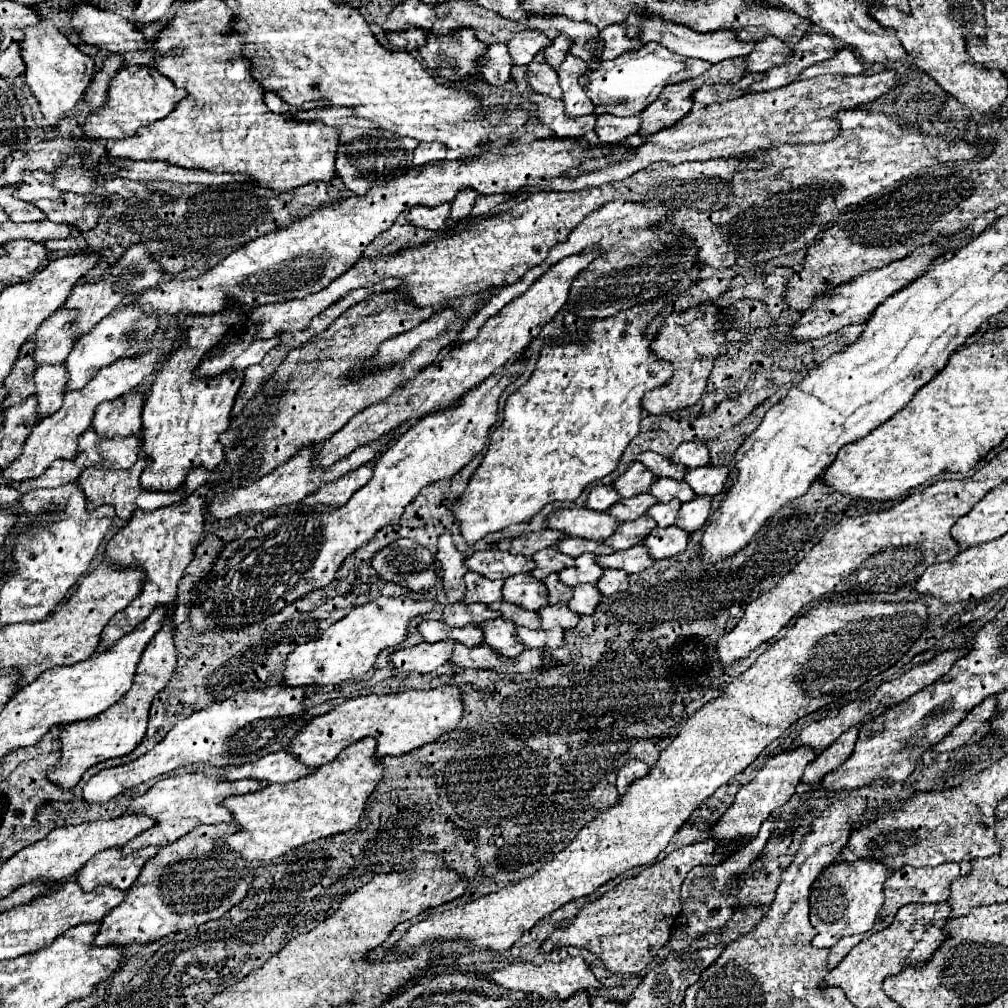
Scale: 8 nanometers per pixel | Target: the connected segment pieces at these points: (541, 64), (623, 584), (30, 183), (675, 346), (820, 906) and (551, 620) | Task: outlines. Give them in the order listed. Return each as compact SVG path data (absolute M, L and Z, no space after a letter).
M539 52L535 56L535 60L529 64L529 78L527 80L535 92L547 94L551 98L561 98L561 86L559 86L557 72L545 62L543 52Z
M605 570L605 574L597 582L597 588L599 588L599 592L603 592L603 596L615 594L615 592L625 592L629 588L629 576L627 576L627 572Z
M25 172L23 182L13 194L25 202L35 202L41 198L57 200L61 196L61 192L53 186L53 178L47 172Z
M709 302L693 306L685 312L673 312L663 320L663 324L659 326L659 334L651 342L651 350L659 360L669 360L675 372L671 380L663 384L663 388L655 388L655 392L647 392L647 396L643 396L643 410L647 410L649 414L671 414L675 410L693 406L701 398L717 354L727 348L725 334L719 330L719 320L719 308Z
M877 860L833 862L813 882L809 892L811 924L817 928L817 936L811 944L817 948L831 948L845 936L863 934L873 928L877 912L883 904L883 884L891 872Z
M565 602L539 610L539 616L541 616L541 628L545 628L545 630L555 628L555 626L569 630L569 628L575 628L579 624L579 614L571 612Z

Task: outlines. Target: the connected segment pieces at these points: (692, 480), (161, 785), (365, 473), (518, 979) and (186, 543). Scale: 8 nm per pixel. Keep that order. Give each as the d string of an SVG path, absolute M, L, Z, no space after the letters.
M701 466L693 468L685 474L685 482L699 494L699 496L715 496L723 492L723 486L727 482L729 470L723 466Z
M183 774L183 776L171 776L165 780L157 780L147 794L137 796L135 800L131 800L127 814L145 814L151 818L157 818L157 824L153 828L149 828L147 832L135 836L133 840L129 840L121 850L123 854L131 854L139 848L145 846L167 846L173 844L175 840L179 840L181 836L185 836L187 832L191 832L193 828L201 826L201 824L221 824L221 822L231 822L233 816L231 812L227 812L227 808L223 808L223 800L229 796L237 796L237 794L247 794L247 792L257 792L261 790L261 782L259 780L223 780L221 776L207 776L207 774Z
M373 462L359 466L357 470L351 470L345 476L341 476L339 480L331 484L323 484L323 488L315 492L317 502L319 504L345 504L353 496L355 490L359 490L371 480L371 476L373 476Z
M569 956L561 962L541 962L541 964L535 964L535 962L515 962L515 964L509 964L505 968L499 968L499 970L491 970L487 976L485 976L489 982L495 982L503 988L509 988L509 990L523 990L523 992L533 992L533 994L539 994L541 998L569 998L573 996L575 992L579 990L593 990L593 988L601 988L601 982L593 976L593 972L589 970L587 962L583 956Z
M209 486L197 488L193 494L189 494L185 500L157 508L157 510L137 510L131 520L127 522L125 528L121 528L107 544L107 560L111 560L117 566L131 566L131 564L141 564L147 580L143 584L143 592L123 610L115 616L115 624L109 624L103 630L103 646L109 648L119 636L131 632L139 620L145 620L155 606L171 606L175 604L177 596L177 584L183 576L183 570L189 566L193 560L193 550L197 542L203 538L203 506L207 498Z

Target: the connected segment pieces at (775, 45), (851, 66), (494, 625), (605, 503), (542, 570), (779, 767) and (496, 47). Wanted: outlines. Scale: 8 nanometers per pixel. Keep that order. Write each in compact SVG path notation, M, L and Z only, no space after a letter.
M769 36L761 42L755 42L755 50L747 56L747 68L749 72L767 72L769 68L787 64L791 56L793 52L791 48L787 48L785 42L777 40L775 36Z
M845 48L845 50L839 50L835 58L807 68L799 78L813 78L819 74L861 74L861 72L865 72L865 66L859 62L853 50Z
M503 618L487 620L485 624L481 624L481 630L485 632L483 644L487 644L489 648L495 648L501 656L513 658L525 650L523 644L519 644L519 638L515 636L517 626L511 624L509 620L503 620Z
M595 486L587 498L586 507L599 512L605 512L615 504L619 502L621 496L615 492L613 486Z
M545 548L545 550L537 552L537 554L533 556L533 562L537 564L537 568L535 568L531 574L533 574L537 580L543 580L543 578L547 578L549 574L561 572L563 568L569 568L569 566L575 564L575 560L573 560L571 556L561 554L561 552L557 552L555 548Z
M795 746L791 750L783 750L777 756L769 758L767 764L761 770L757 770L757 776L737 792L735 802L727 808L723 818L713 826L713 838L715 840L727 840L727 842L741 842L741 840L751 842L751 838L757 836L759 826L769 818L769 814L775 808L789 802L789 798L795 794L795 788L799 784L799 778L803 774L805 766L815 756L817 756L817 752L813 748Z
M491 44L489 56L485 58L485 68L483 68L483 78L493 84L493 86L503 86L505 82L511 80L511 56L505 44Z

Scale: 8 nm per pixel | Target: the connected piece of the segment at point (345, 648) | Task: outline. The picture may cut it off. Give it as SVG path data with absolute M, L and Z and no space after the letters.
M379 596L367 604L353 608L343 620L335 622L325 630L323 638L301 644L289 658L285 668L287 686L325 686L325 684L341 684L353 678L365 676L381 650L401 644L407 638L407 628L411 618L419 614L431 612L435 606L435 598L431 600L411 600L407 596Z

